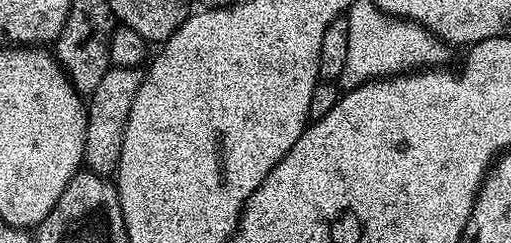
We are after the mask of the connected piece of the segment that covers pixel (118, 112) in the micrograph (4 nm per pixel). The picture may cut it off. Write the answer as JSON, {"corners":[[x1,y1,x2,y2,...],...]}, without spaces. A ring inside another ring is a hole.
{"corners":[[111,67,100,77,100,85,88,96,86,103,86,136,84,137,84,167,97,175,113,176,118,170,120,149,124,149,124,129,132,113,132,101,142,84,143,72,136,67]]}

